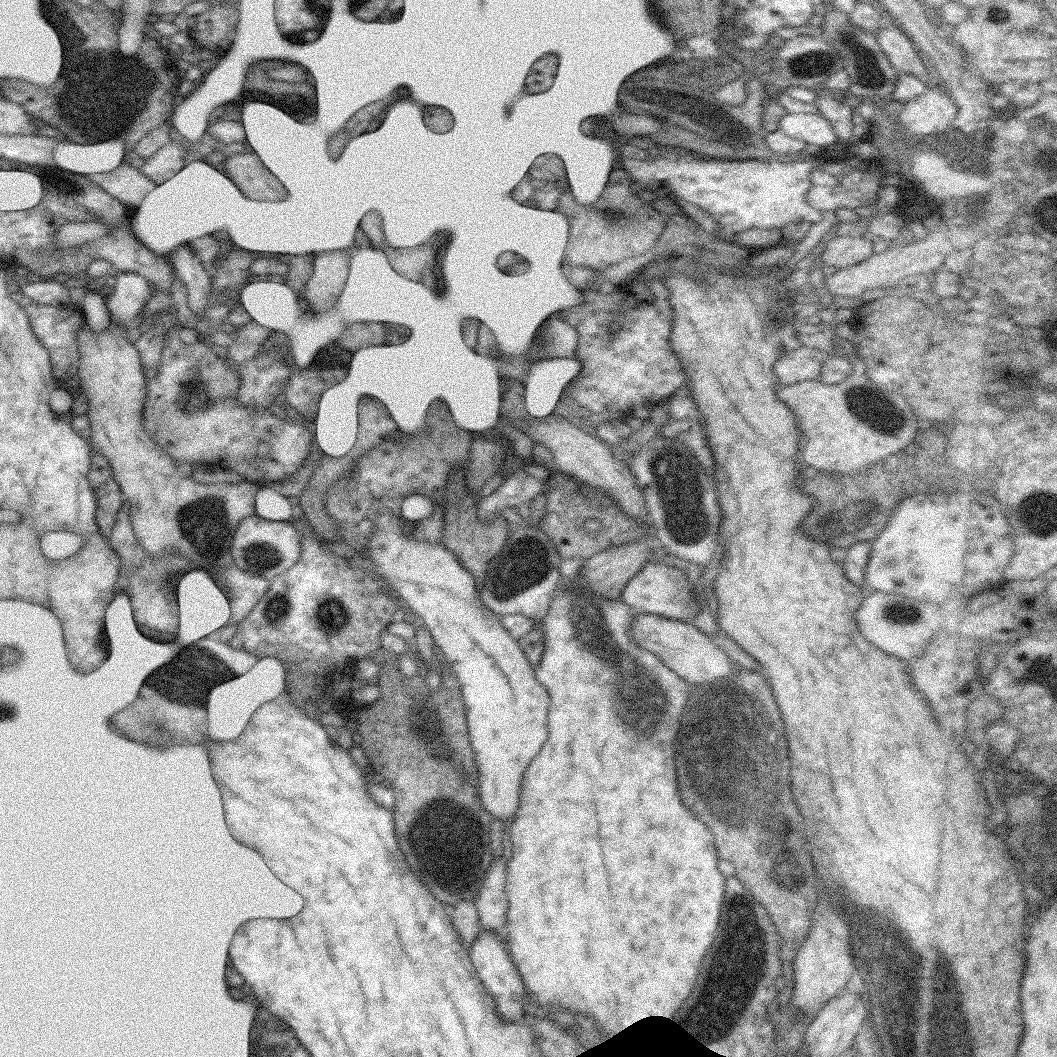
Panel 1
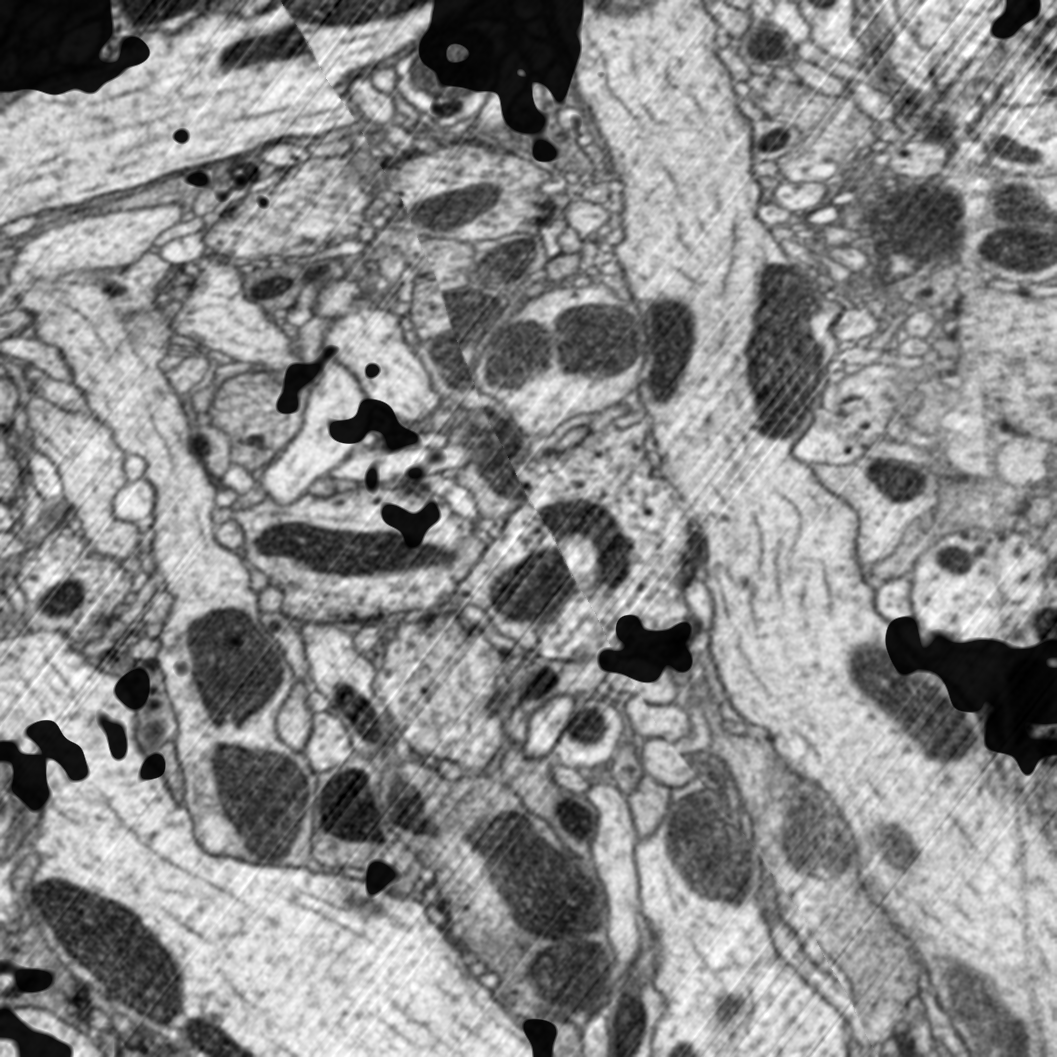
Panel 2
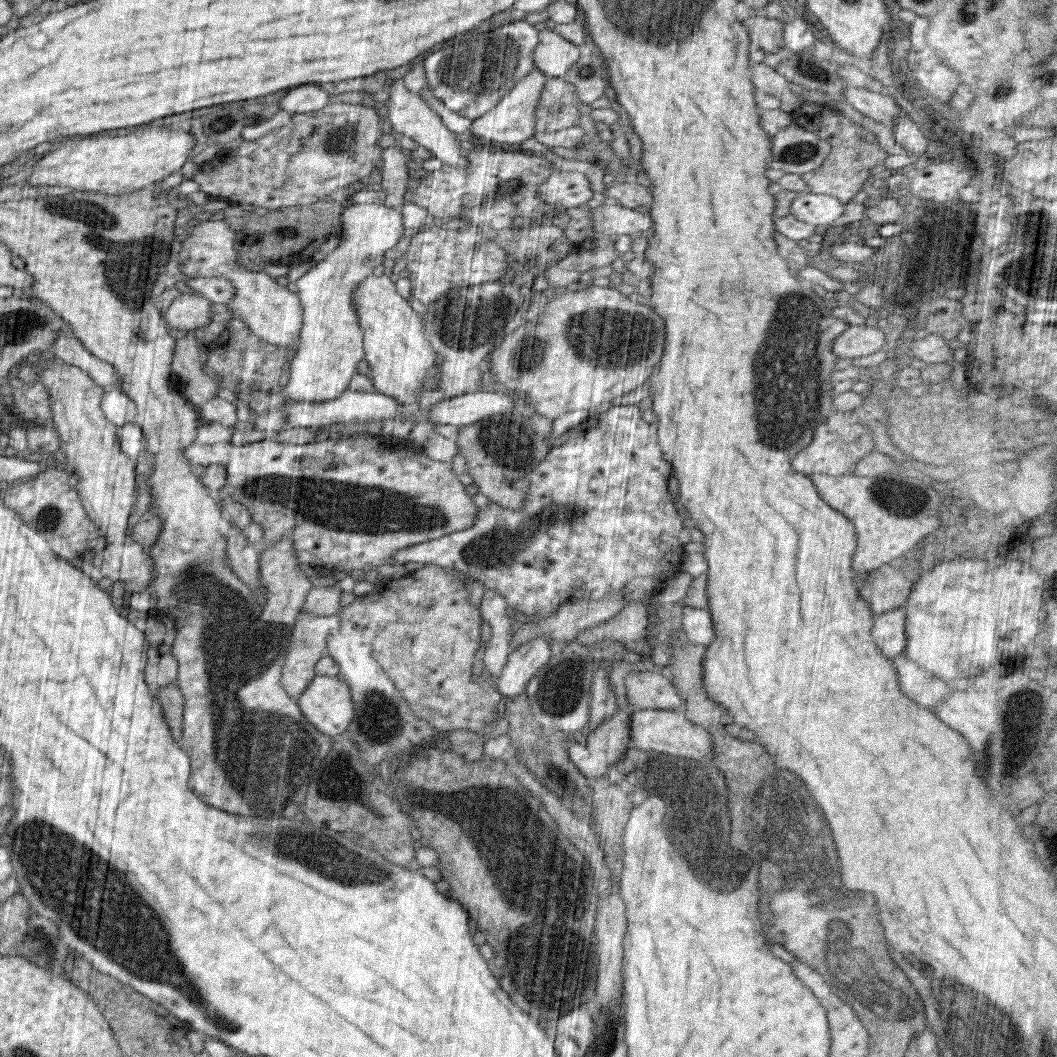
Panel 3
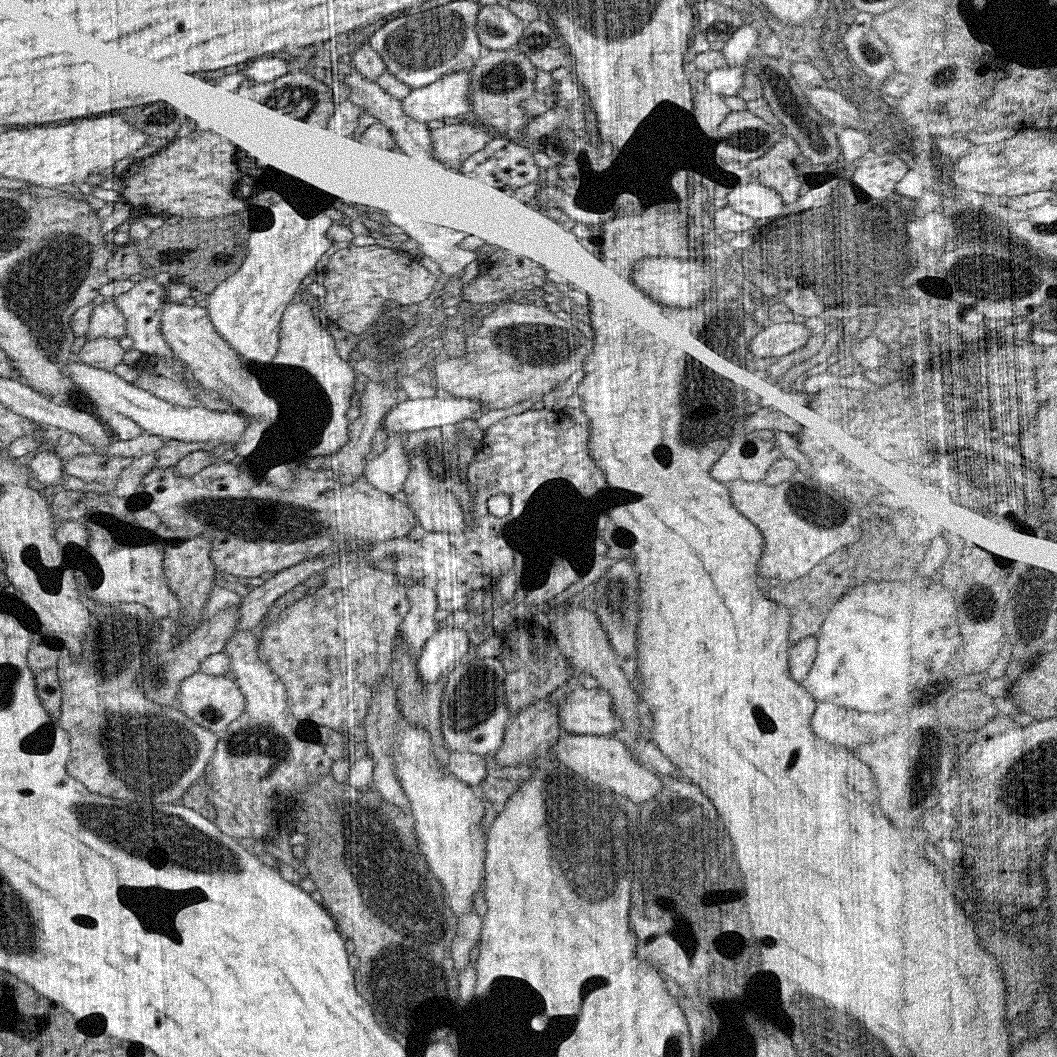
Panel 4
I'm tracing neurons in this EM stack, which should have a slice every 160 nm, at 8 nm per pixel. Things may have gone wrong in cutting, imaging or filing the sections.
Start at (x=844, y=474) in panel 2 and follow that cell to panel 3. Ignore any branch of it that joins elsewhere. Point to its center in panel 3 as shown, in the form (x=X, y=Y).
(x=882, y=536)

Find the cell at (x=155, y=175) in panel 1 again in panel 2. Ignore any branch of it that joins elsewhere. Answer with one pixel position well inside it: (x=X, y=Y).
(x=218, y=459)

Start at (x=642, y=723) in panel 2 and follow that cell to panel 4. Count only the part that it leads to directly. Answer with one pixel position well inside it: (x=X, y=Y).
(x=592, y=712)

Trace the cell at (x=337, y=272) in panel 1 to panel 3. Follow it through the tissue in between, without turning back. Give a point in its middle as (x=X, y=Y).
(x=271, y=312)

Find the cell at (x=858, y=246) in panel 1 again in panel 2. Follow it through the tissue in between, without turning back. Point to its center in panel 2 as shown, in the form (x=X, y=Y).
(x=853, y=324)

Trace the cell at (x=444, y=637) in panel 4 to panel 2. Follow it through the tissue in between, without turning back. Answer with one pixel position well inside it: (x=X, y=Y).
(x=547, y=724)

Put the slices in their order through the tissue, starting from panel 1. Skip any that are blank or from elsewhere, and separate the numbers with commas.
1, 4, 3, 2

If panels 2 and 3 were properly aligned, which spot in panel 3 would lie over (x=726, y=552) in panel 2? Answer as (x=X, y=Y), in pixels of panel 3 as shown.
(x=725, y=563)

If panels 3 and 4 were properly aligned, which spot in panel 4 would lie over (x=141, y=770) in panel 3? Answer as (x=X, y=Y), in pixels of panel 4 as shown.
(x=22, y=761)

